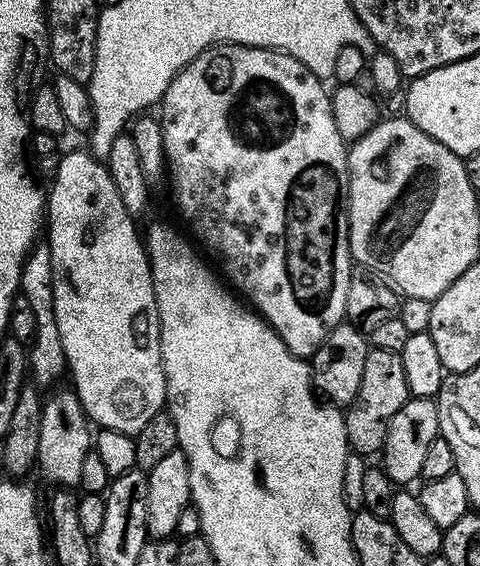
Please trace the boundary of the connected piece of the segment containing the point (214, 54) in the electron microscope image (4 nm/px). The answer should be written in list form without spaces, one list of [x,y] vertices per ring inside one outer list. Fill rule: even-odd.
[[[217,44],[211,50],[204,50],[196,59],[189,64],[186,68],[182,68],[182,72],[178,72],[174,76],[174,80],[170,84],[170,88],[166,88],[162,105],[159,107],[160,114],[158,113],[158,121],[162,128],[162,144],[164,145],[164,164],[166,167],[166,179],[172,185],[172,198],[176,201],[176,210],[180,213],[182,221],[188,225],[187,233],[198,243],[199,249],[205,255],[209,254],[213,258],[211,261],[218,267],[220,265],[219,273],[230,283],[231,289],[255,313],[259,314],[265,322],[271,326],[281,340],[286,344],[286,348],[290,351],[295,358],[302,358],[305,360],[311,359],[314,351],[322,344],[322,340],[326,340],[326,336],[336,325],[345,321],[344,313],[346,312],[346,292],[350,289],[350,276],[352,275],[352,267],[354,259],[350,252],[350,244],[348,243],[348,146],[342,140],[342,136],[338,136],[338,124],[334,124],[334,112],[332,111],[332,100],[329,91],[324,91],[325,83],[321,79],[314,77],[298,60],[294,60],[288,54],[282,54],[278,50],[264,50],[260,46],[238,46],[235,44]],[[294,180],[294,186],[300,182],[306,182],[306,194],[300,190],[302,198],[306,200],[308,210],[316,210],[316,226],[318,226],[318,236],[316,236],[316,244],[326,244],[326,248],[316,248],[316,260],[318,262],[326,262],[326,282],[312,282],[310,284],[310,296],[306,298],[306,304],[298,304],[298,300],[294,302],[292,292],[290,294],[282,294],[280,292],[280,302],[272,302],[268,300],[268,288],[264,286],[268,278],[274,278],[274,274],[280,270],[280,274],[284,274],[284,270],[288,270],[290,258],[282,258],[280,254],[286,254],[282,248],[282,234],[280,234],[280,222],[278,218],[282,216],[284,210],[284,198],[286,198],[286,190],[290,186],[290,182]],[[310,190],[320,190],[320,196],[324,198],[324,202],[320,200],[320,208],[318,202],[314,202],[314,206],[310,206]],[[334,264],[334,292],[332,292],[332,280],[330,280],[330,268]]]

